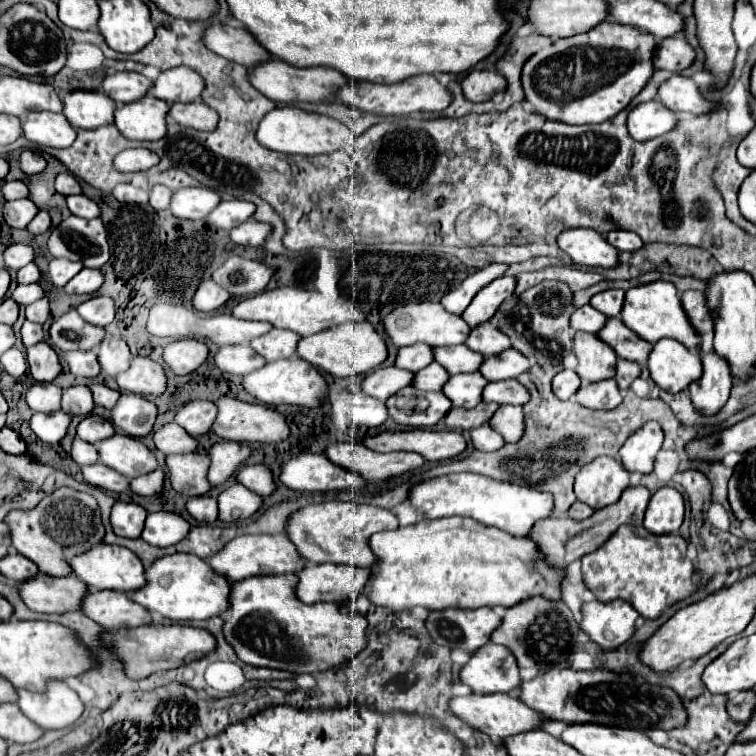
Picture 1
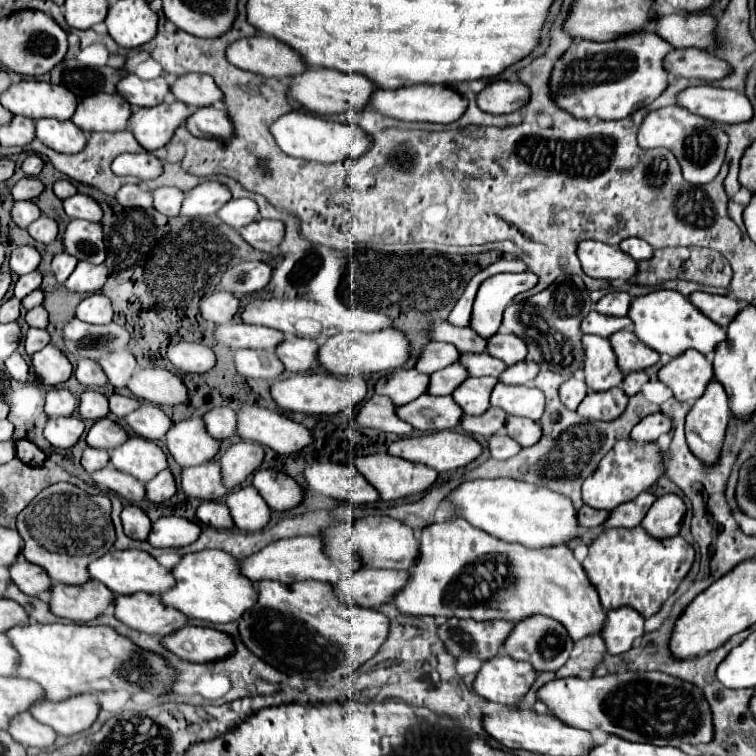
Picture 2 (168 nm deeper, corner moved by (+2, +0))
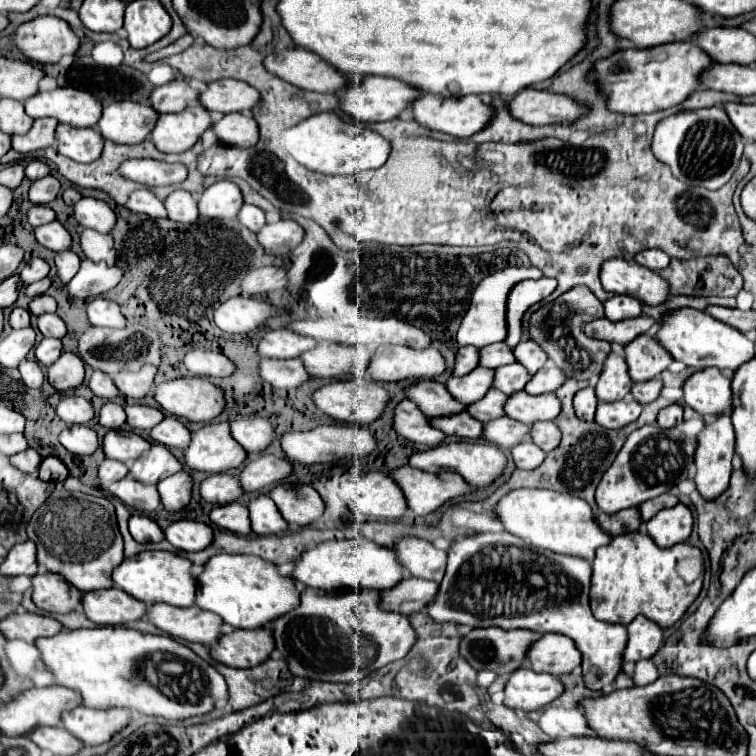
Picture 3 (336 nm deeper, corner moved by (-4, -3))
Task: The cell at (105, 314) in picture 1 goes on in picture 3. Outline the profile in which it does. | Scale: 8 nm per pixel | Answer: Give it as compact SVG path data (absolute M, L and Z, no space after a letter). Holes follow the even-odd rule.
M95 297L87 303L87 317L89 323L97 327L111 327L111 329L125 327L125 317L121 315L119 305L103 297Z

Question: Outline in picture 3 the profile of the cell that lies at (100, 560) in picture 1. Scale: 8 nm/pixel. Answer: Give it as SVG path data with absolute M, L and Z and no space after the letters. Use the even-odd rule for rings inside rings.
M141 551L139 555L133 555L129 559L123 559L113 571L113 583L129 593L131 597L151 603L169 603L175 607L191 607L195 601L195 589L197 581L191 575L191 563L175 553L167 551Z

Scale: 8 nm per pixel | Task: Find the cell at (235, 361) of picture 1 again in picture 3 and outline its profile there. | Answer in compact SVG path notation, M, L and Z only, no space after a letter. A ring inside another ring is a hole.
M259 359L259 375L277 389L293 389L309 379L299 359Z

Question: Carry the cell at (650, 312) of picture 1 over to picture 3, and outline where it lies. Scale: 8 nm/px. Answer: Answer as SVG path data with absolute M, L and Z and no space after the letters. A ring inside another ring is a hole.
M681 307L667 311L661 317L661 327L655 333L655 339L671 353L673 359L683 361L687 367L693 369L705 369L705 367L719 367L719 369L731 369L735 371L739 365L745 361L753 359L753 341L747 339L741 331L713 319L711 315L691 309L691 307Z

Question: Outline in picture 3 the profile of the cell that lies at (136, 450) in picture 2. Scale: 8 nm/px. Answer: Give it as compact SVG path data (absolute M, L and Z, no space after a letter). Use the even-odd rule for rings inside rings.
M153 443L149 451L145 451L139 459L135 459L135 463L131 463L129 475L147 485L155 485L161 479L165 479L181 469L183 469L183 465L171 455L171 451L167 447Z

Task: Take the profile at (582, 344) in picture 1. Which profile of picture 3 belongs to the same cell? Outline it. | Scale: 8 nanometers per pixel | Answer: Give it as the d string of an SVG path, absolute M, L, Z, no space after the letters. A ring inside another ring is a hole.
M611 351L607 355L607 363L603 363L603 371L599 375L599 381L595 385L595 393L599 401L619 401L631 391L631 377L627 373L625 359Z

